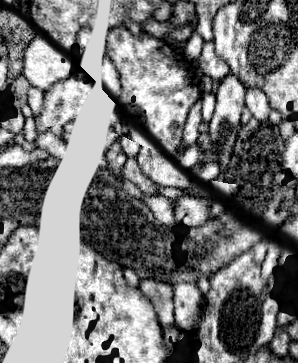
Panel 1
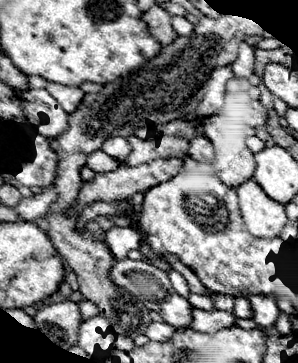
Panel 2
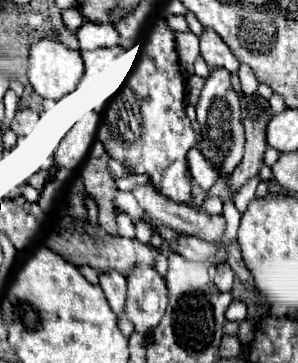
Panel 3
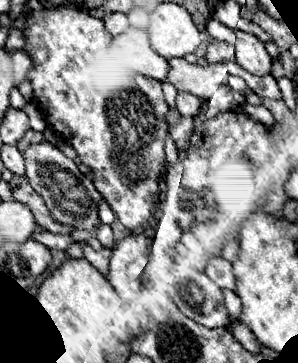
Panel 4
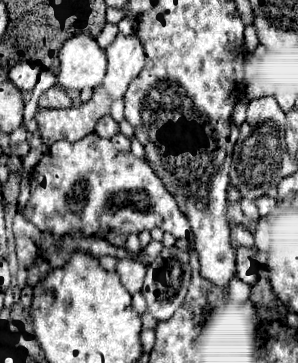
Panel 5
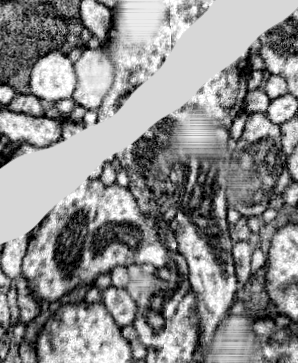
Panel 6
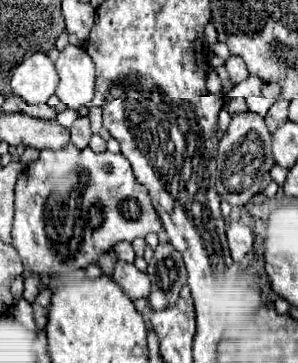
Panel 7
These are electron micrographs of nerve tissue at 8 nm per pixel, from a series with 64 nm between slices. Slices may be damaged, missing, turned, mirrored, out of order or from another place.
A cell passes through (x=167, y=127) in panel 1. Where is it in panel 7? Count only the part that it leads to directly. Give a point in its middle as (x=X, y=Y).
(x=148, y=47)

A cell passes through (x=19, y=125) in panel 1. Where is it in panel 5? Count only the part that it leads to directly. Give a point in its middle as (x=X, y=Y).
(x=56, y=97)

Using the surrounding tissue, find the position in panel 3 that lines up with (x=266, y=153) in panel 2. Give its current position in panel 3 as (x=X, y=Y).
(x=49, y=91)

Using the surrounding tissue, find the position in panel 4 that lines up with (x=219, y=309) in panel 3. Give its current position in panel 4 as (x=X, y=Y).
(x=150, y=354)

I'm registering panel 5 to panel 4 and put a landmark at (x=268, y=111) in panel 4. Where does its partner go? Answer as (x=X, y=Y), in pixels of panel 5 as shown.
(x=23, y=162)

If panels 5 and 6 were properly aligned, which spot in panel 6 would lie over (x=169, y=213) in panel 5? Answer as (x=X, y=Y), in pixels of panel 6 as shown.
(x=158, y=247)

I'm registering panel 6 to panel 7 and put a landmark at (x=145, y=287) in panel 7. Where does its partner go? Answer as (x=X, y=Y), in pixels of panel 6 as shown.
(x=138, y=315)

